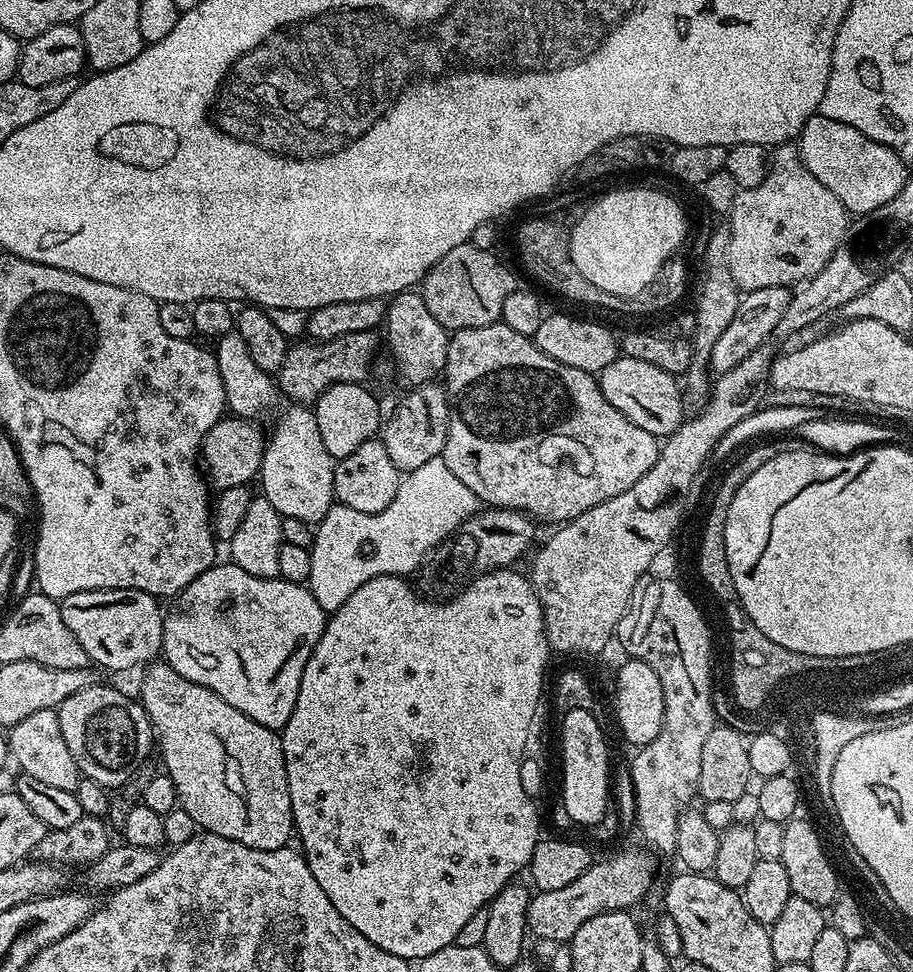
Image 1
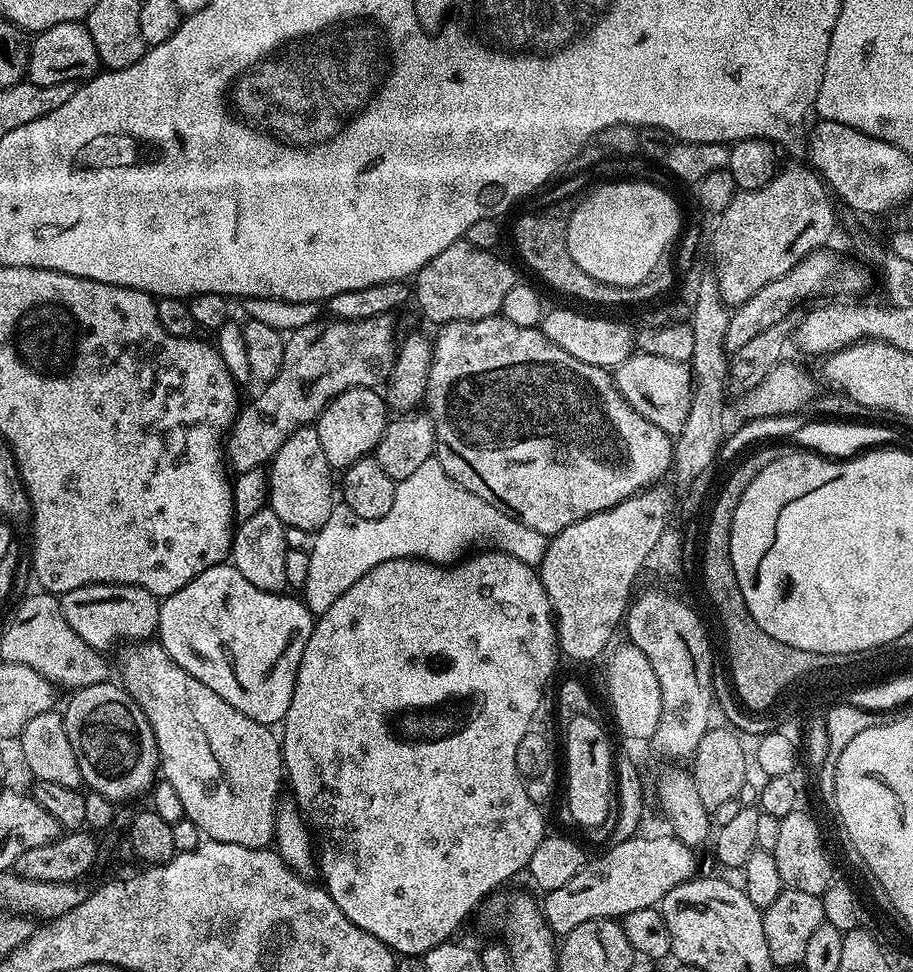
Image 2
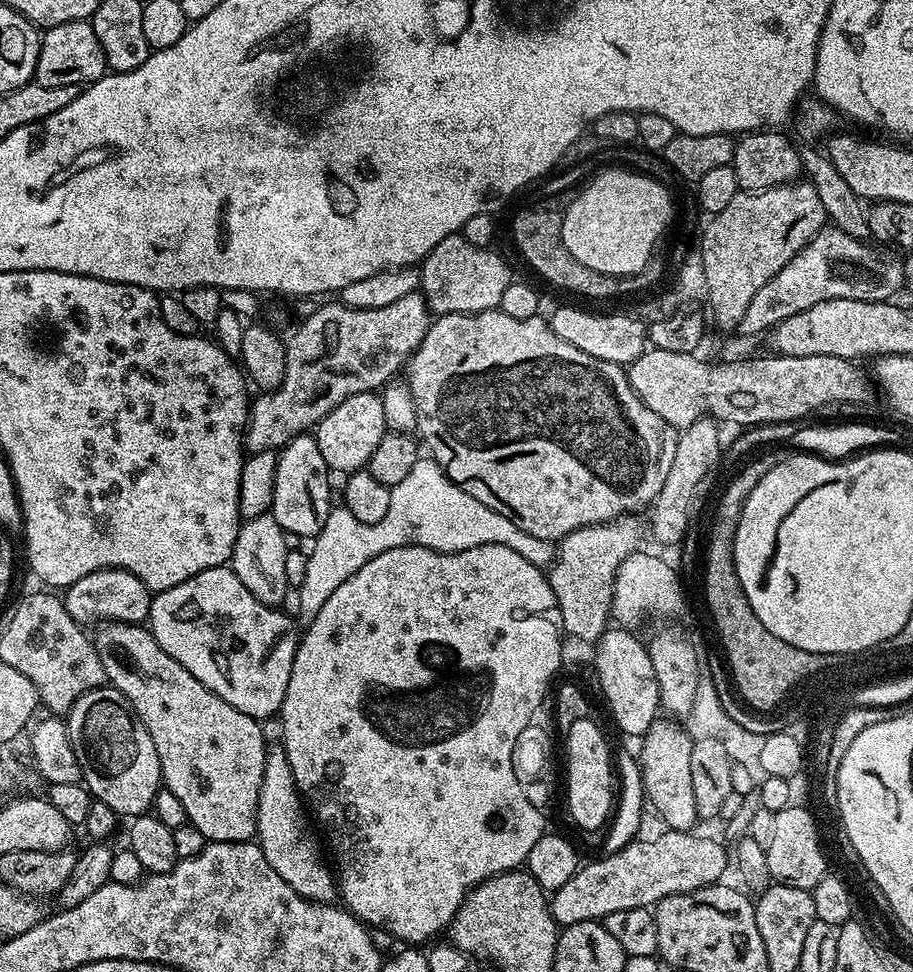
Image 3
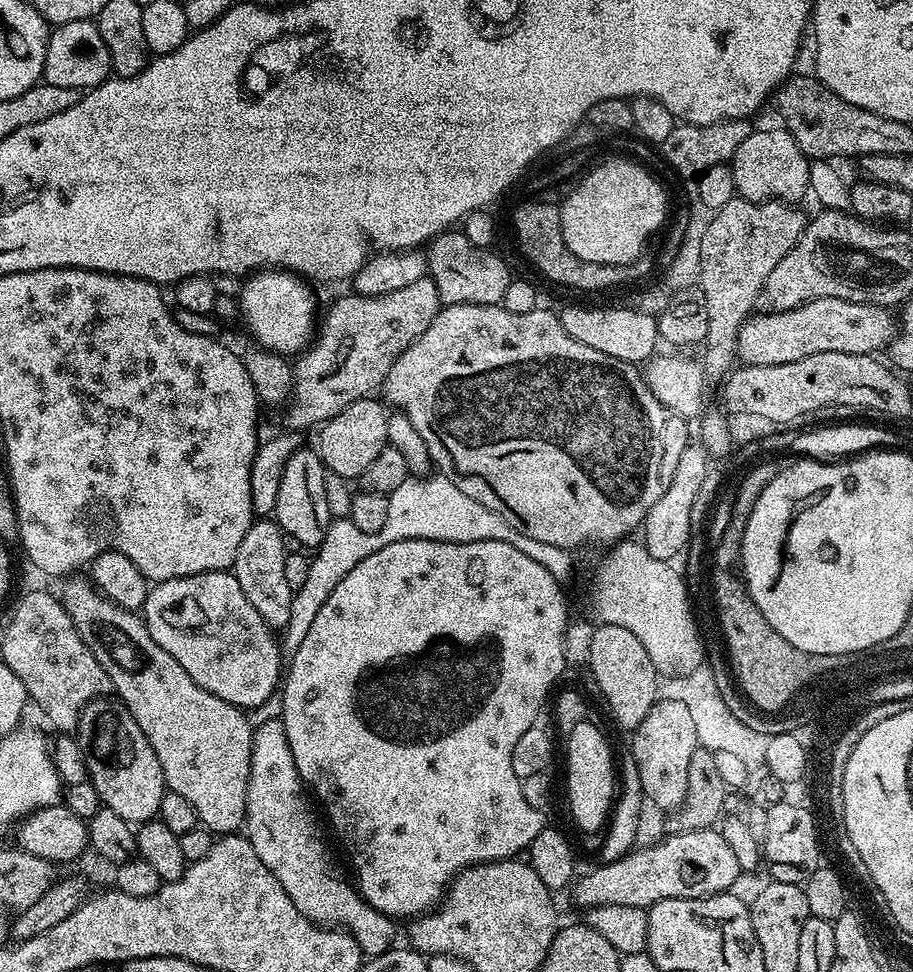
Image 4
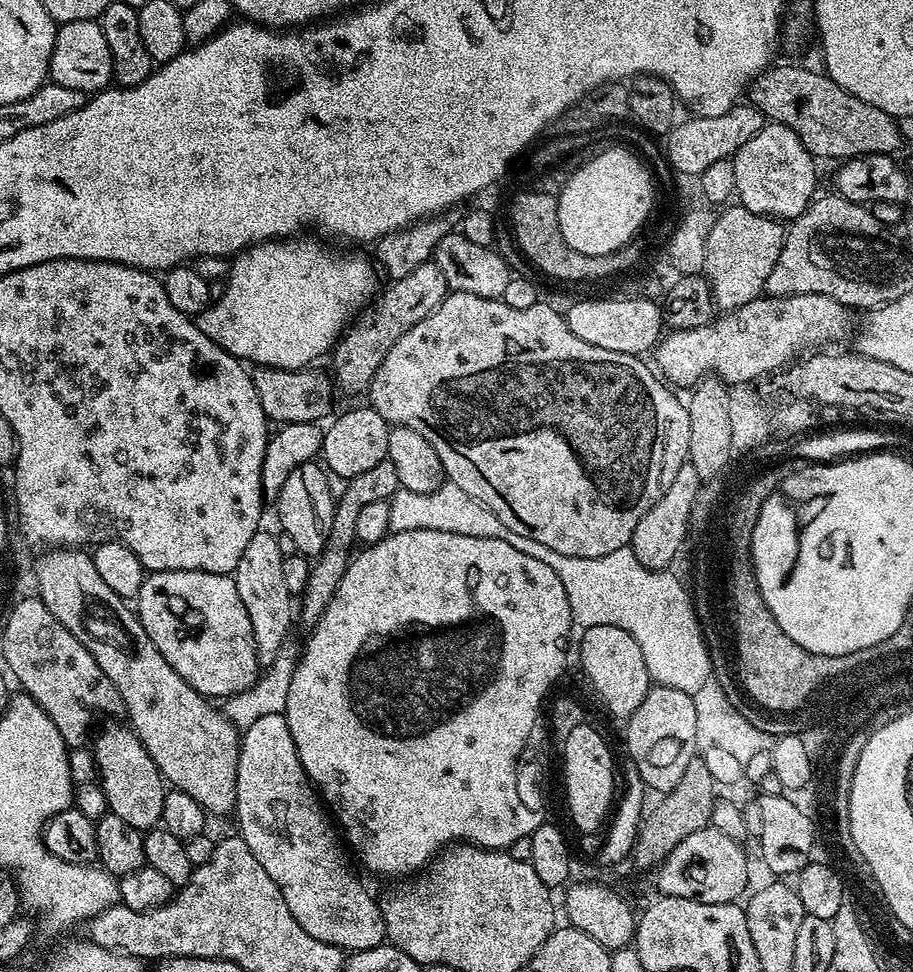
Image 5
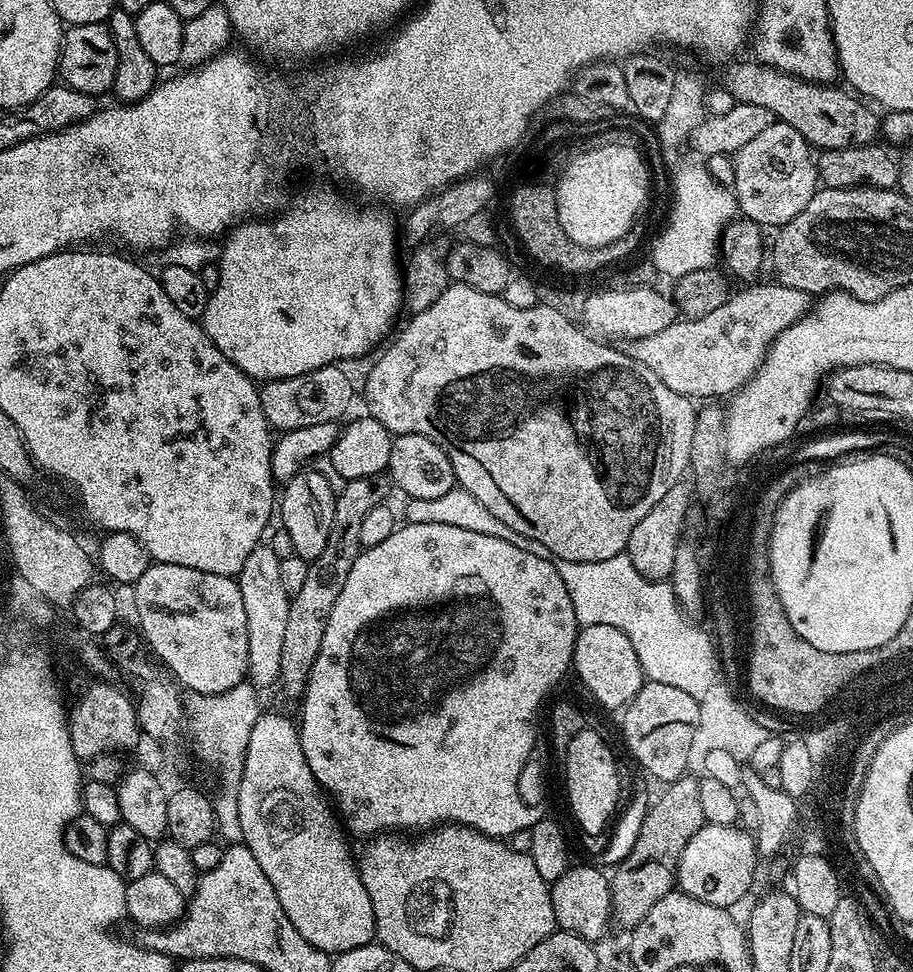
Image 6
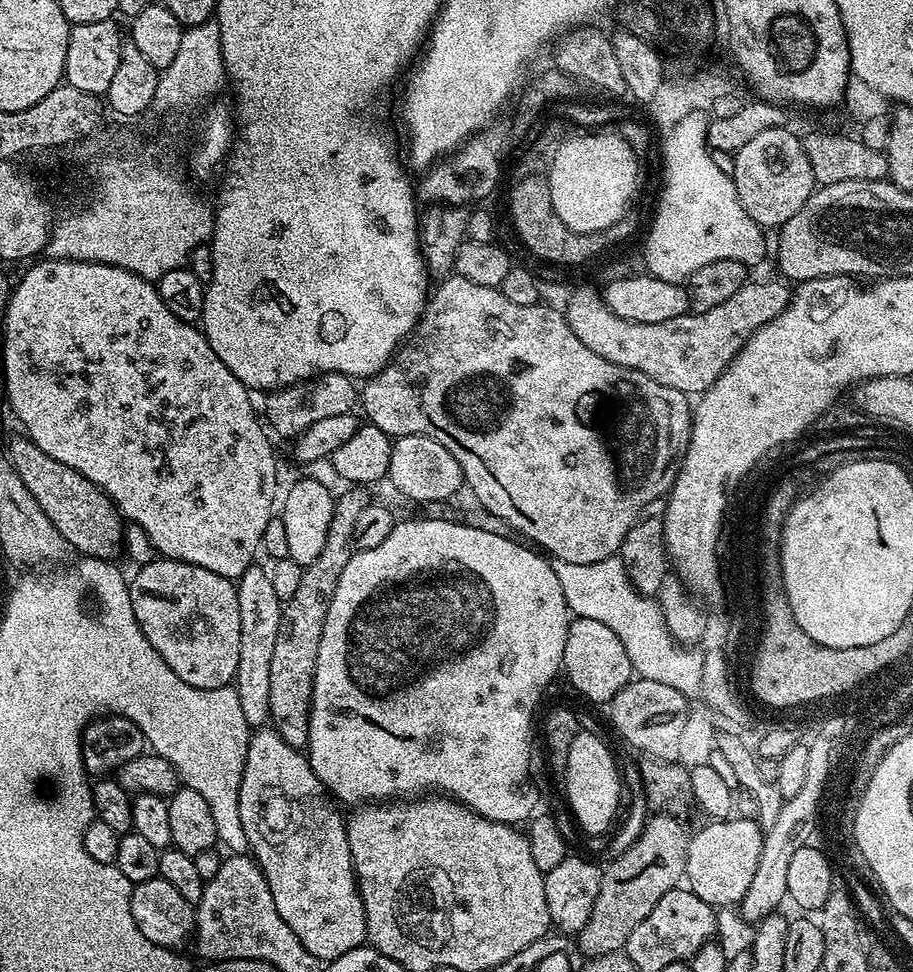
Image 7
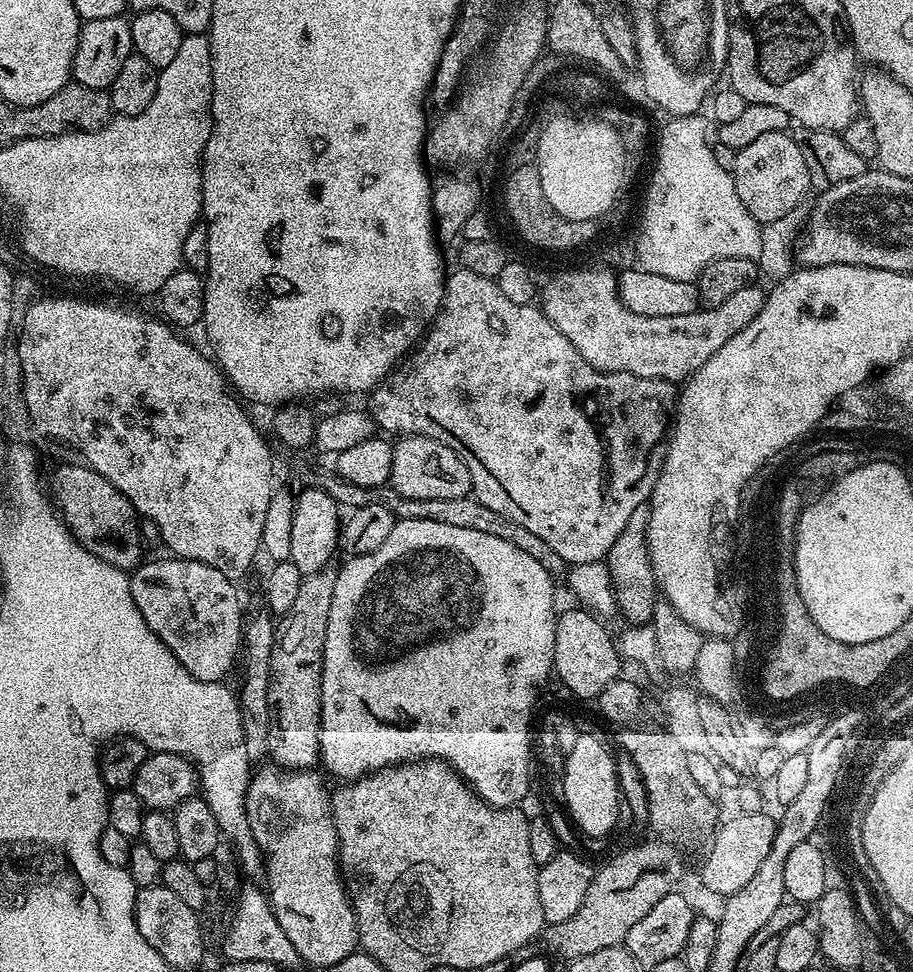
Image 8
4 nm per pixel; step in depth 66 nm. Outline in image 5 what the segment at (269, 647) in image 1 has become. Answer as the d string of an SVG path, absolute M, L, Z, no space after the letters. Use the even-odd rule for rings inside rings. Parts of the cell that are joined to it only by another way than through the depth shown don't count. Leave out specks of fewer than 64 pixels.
M170 570L145 575L140 593L134 598L134 611L139 616L150 642L162 650L162 658L194 686L209 698L227 698L237 696L256 685L262 675L262 665L256 656L254 630L246 606L242 606L242 597L238 595L238 586L231 575L210 574L198 570Z

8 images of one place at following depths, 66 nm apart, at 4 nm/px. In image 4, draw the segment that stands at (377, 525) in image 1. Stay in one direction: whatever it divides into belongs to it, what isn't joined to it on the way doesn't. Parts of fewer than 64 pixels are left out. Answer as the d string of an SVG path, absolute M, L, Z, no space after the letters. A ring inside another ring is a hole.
M424 474L419 478L410 478L398 486L388 496L390 514L386 518L386 526L374 534L365 534L354 526L354 522L347 518L333 519L328 525L324 541L315 549L314 555L308 561L308 577L302 586L295 589L290 602L290 622L282 629L282 648L285 653L291 654L302 646L302 638L310 631L310 622L318 610L330 598L334 586L362 562L362 558L370 558L374 550L382 550L382 546L390 546L390 542L402 542L410 538L422 538L423 540L437 540L438 542L478 542L479 540L497 540L498 542L510 542L514 550L522 550L534 562L540 562L556 580L564 582L572 572L573 553L567 549L546 542L537 542L526 534L518 534L506 518L494 514L482 502L474 502L470 494L462 494L454 482L439 474Z

